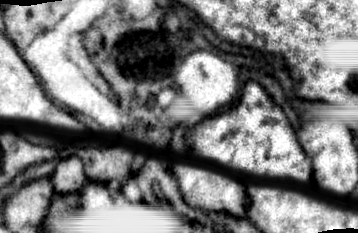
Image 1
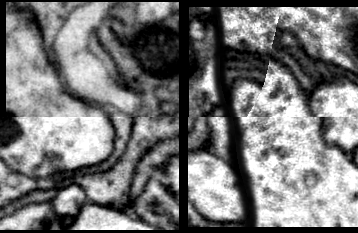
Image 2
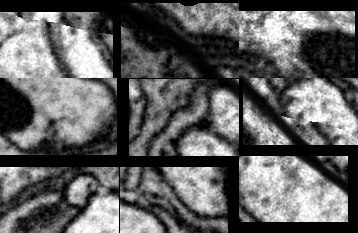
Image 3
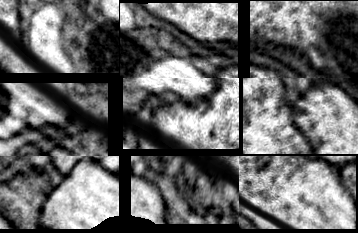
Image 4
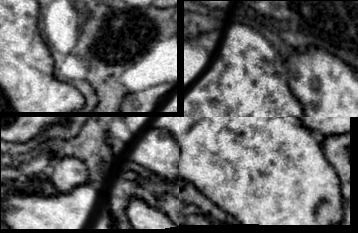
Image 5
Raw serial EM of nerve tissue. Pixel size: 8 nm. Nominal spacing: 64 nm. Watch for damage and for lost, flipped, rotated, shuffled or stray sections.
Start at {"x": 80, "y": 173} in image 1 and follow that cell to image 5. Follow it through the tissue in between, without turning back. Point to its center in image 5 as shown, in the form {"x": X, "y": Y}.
{"x": 67, "y": 170}

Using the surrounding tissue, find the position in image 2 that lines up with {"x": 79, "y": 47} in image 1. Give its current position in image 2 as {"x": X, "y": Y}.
{"x": 100, "y": 41}

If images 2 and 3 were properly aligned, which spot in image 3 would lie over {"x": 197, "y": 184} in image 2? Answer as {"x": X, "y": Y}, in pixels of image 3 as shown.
{"x": 186, "y": 180}

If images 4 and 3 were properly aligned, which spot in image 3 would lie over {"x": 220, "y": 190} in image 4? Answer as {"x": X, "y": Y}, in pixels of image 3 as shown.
{"x": 212, "y": 218}

